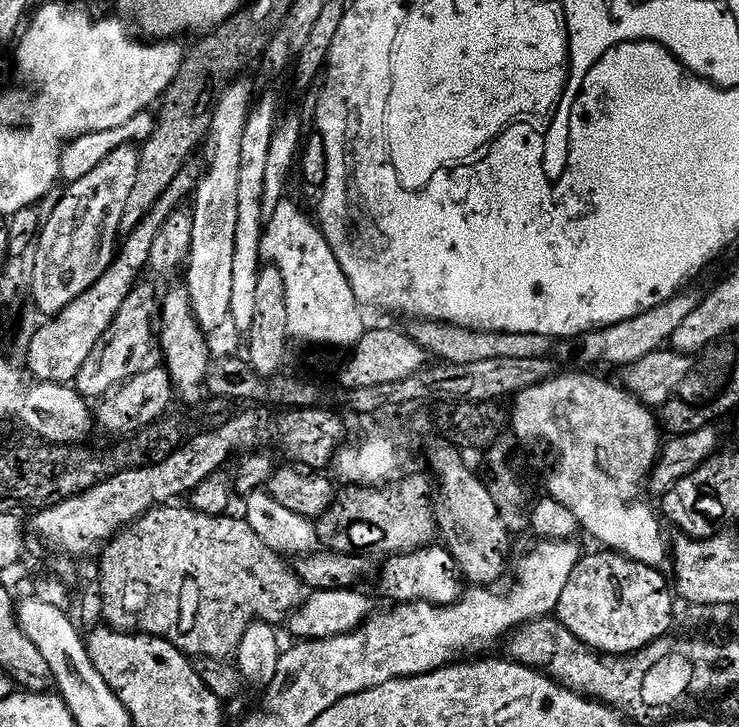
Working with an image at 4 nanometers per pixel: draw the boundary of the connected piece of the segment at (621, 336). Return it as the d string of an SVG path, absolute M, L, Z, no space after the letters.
M677 294L672 299L656 308L646 310L629 320L617 324L609 324L606 328L585 332L580 344L580 356L588 364L596 364L601 360L604 364L614 364L616 368L636 363L648 354L663 349L671 341L674 330L682 326L682 321L696 308L697 297Z

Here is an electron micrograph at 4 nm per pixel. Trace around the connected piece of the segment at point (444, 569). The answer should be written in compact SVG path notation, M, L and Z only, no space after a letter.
M431 544L416 551L387 557L378 580L378 590L393 603L452 605L464 593L464 576L453 556L442 544Z

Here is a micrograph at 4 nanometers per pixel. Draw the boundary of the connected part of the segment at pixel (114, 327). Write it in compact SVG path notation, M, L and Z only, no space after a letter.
M145 282L137 283L136 287L133 288L132 292L129 294L127 298L122 302L122 306L118 310L118 314L114 318L114 322L111 326L106 330L106 334L102 339L100 339L100 345L95 348L90 354L90 358L86 358L86 362L82 366L82 370L78 370L78 374L76 375L74 381L74 387L76 391L80 393L81 396L85 398L92 398L92 396L96 396L95 398L103 398L111 393L113 390L119 388L121 385L127 383L128 380L134 379L136 375L140 372L143 372L146 368L146 365L149 363L147 361L152 356L152 348L154 352L154 345L157 343L158 340L158 313L162 307L161 301L158 299L158 292L156 296L156 288L152 284L144 284Z

